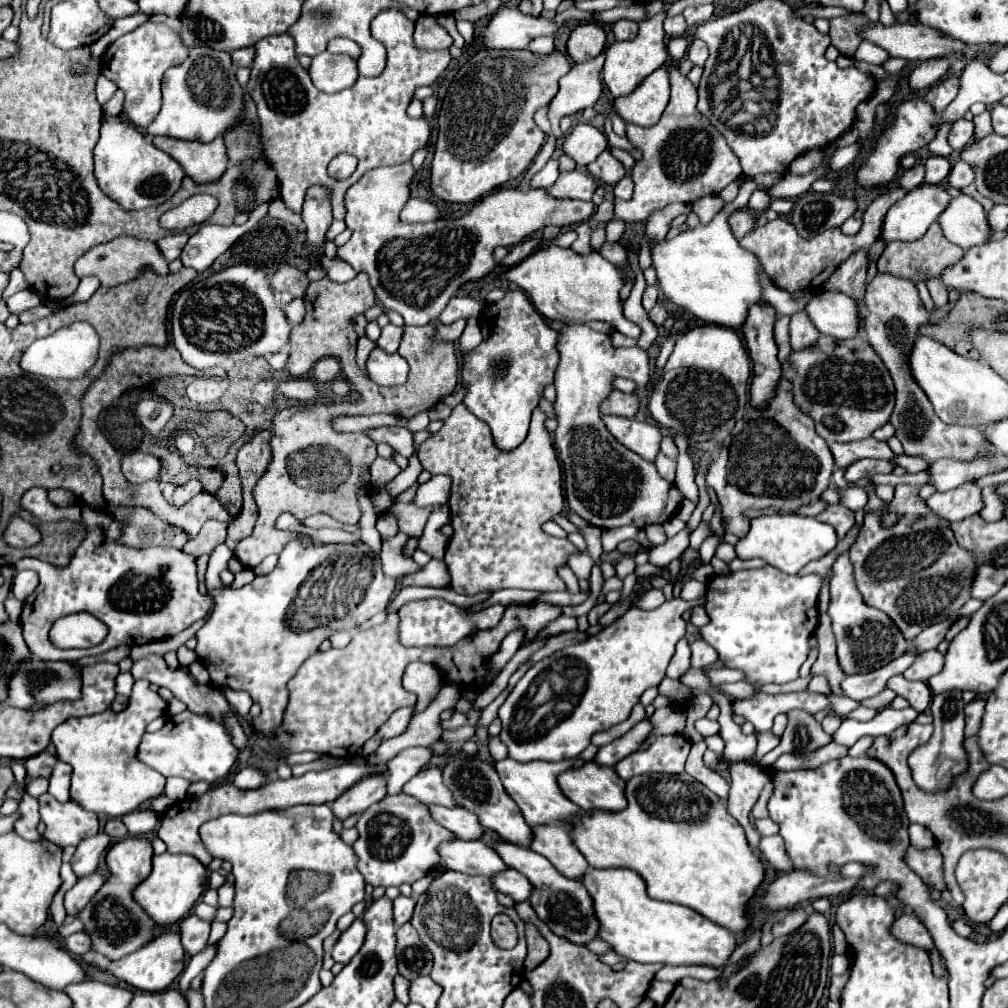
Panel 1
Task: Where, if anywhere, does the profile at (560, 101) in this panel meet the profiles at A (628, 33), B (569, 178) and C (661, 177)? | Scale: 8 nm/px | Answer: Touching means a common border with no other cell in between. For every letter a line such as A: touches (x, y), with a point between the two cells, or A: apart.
A: apart
B: apart
C: apart

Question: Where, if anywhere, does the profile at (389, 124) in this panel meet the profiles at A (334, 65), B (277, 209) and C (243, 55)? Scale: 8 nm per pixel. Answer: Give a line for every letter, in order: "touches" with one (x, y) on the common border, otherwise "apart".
A: touches (328, 92)
B: touches (287, 207)
C: touches (254, 56)

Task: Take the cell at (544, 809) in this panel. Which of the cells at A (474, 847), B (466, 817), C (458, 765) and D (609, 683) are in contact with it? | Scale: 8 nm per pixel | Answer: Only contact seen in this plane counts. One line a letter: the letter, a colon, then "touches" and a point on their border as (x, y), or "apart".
A: apart
B: apart
C: touches (510, 796)
D: touches (546, 761)

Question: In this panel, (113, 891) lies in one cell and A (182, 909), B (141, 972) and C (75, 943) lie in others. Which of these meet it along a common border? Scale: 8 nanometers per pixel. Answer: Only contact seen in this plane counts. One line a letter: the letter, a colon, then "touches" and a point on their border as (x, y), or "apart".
A: touches (138, 902)
B: touches (126, 954)
C: touches (89, 938)

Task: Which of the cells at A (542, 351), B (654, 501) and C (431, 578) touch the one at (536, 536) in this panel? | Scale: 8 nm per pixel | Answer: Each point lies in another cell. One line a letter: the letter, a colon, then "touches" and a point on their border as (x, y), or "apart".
A: touches (490, 428)
B: touches (560, 465)
C: touches (448, 569)

